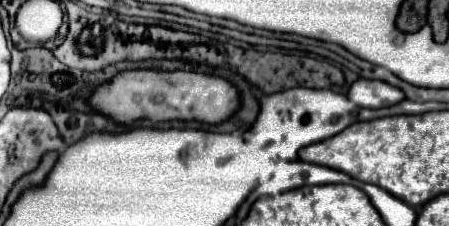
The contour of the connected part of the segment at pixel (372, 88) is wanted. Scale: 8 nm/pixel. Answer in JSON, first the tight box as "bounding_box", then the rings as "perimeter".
{"bounding_box":[348,80,404,108],"perimeter":[[[356,80],[350,90],[348,98],[362,108],[382,108],[382,106],[394,106],[404,100],[404,92],[396,86],[390,86],[382,80]]]}

